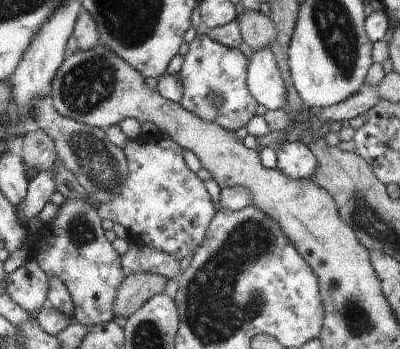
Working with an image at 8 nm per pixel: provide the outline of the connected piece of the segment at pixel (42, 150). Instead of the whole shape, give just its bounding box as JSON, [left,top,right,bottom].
[21,130,57,173]

